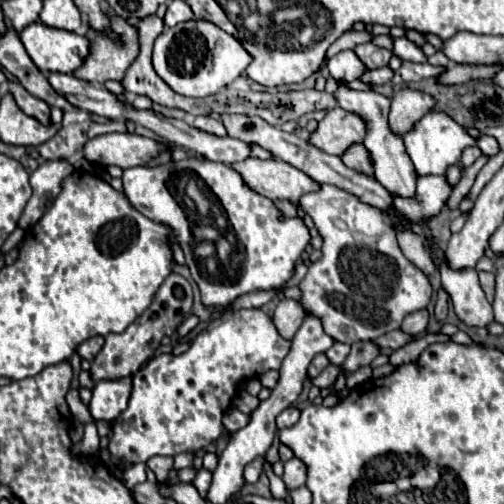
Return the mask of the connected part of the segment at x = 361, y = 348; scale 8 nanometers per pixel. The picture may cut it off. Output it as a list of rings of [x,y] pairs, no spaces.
[[[358,341],[352,345],[352,351],[350,355],[346,357],[346,361],[342,363],[342,371],[344,375],[348,377],[350,373],[354,373],[356,369],[364,367],[364,365],[370,365],[372,359],[378,355],[378,347],[370,341]]]

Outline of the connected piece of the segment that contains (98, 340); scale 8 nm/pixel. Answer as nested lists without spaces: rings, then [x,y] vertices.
[[[96,335],[96,337],[84,341],[84,343],[78,347],[78,355],[80,355],[82,359],[86,359],[86,361],[92,361],[92,359],[98,355],[98,351],[102,349],[102,345],[104,345],[104,337]]]

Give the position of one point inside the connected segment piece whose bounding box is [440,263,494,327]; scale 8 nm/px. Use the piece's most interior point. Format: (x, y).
(468, 299)

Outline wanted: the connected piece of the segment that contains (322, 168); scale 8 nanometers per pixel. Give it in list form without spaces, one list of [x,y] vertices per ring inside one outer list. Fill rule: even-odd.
[[[228,113],[228,115],[222,115],[222,123],[228,131],[230,137],[234,139],[240,139],[244,143],[258,143],[260,147],[264,147],[266,151],[270,151],[276,159],[282,159],[290,165],[294,165],[296,169],[304,171],[306,175],[310,175],[312,179],[316,179],[318,183],[328,183],[328,185],[334,185],[342,191],[348,191],[352,195],[356,195],[360,201],[368,203],[368,205],[374,205],[378,209],[384,209],[386,213],[390,211],[390,203],[392,203],[392,195],[374,179],[374,177],[368,177],[364,173],[356,173],[354,169],[346,167],[342,163],[340,157],[334,157],[334,155],[328,155],[316,147],[312,147],[310,143],[306,143],[306,139],[298,133],[286,133],[278,127],[272,127],[270,123],[264,123],[264,119],[260,117],[250,117],[250,115],[238,115],[238,113]]]

